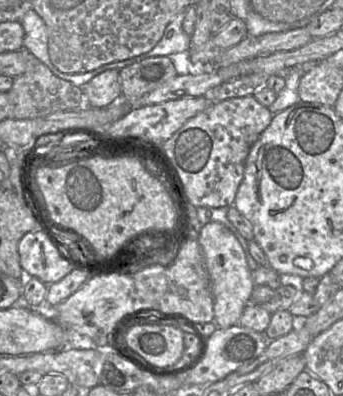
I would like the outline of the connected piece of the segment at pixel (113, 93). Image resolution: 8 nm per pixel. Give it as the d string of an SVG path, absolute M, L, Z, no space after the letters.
M106 70L83 87L85 103L92 108L105 108L122 99L119 70Z

